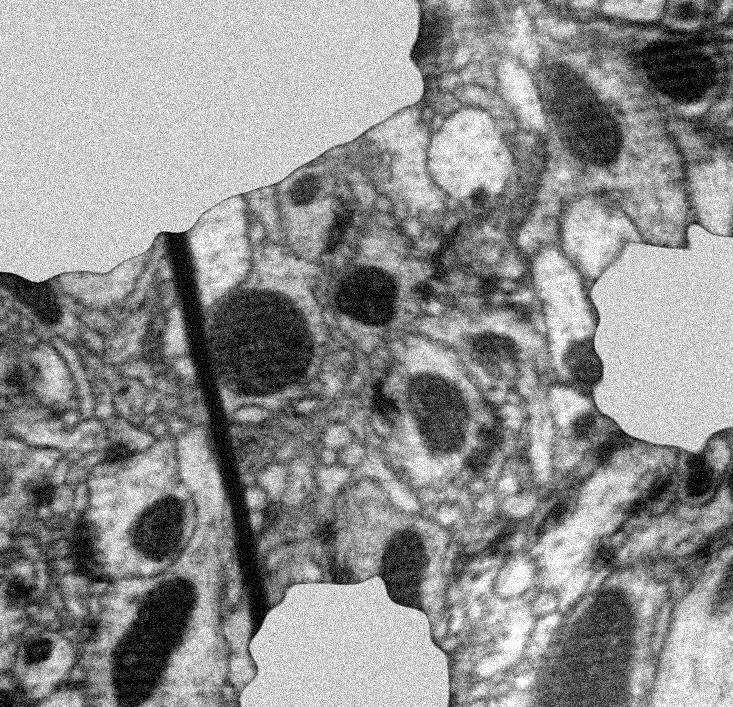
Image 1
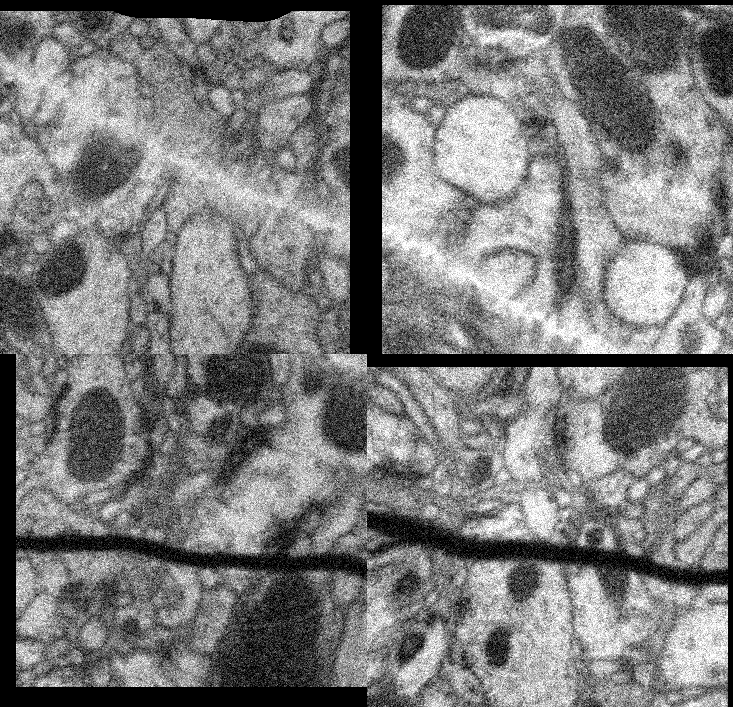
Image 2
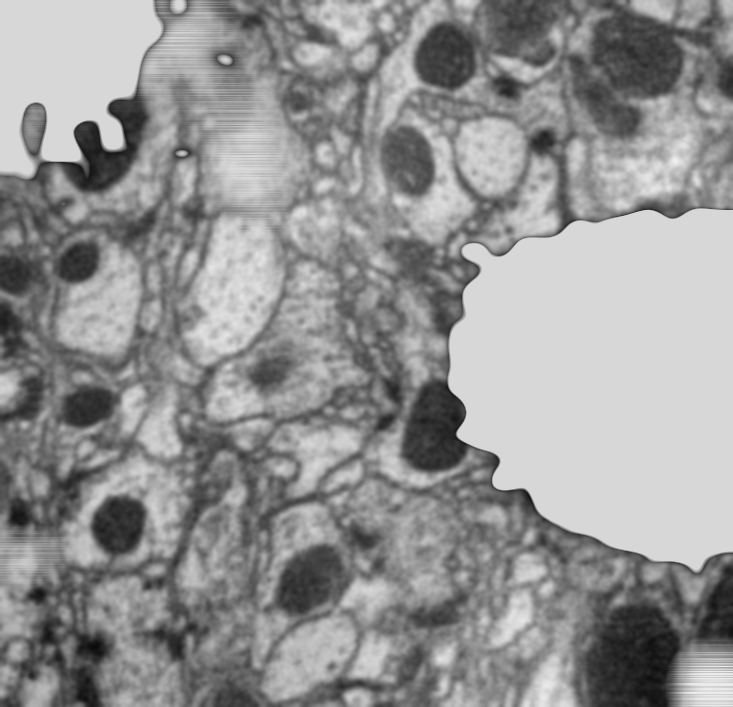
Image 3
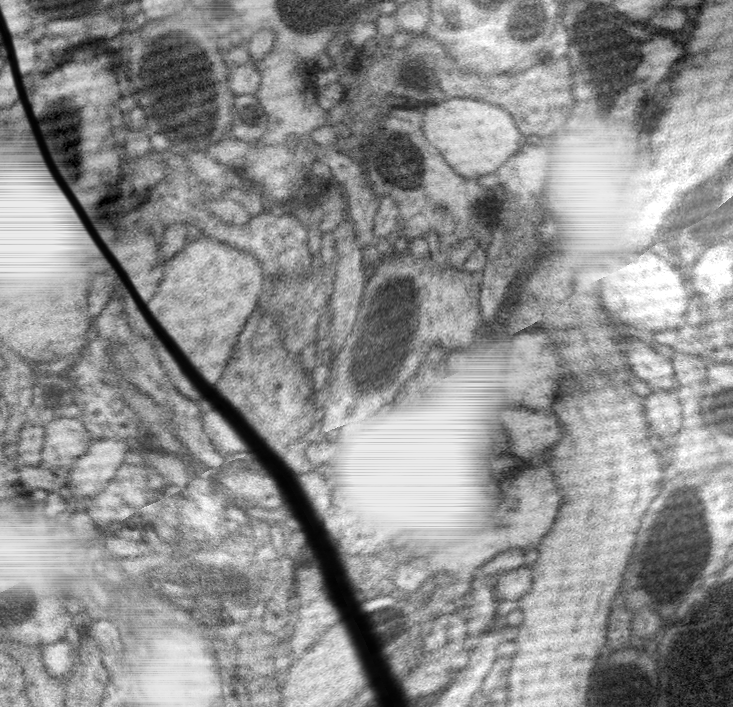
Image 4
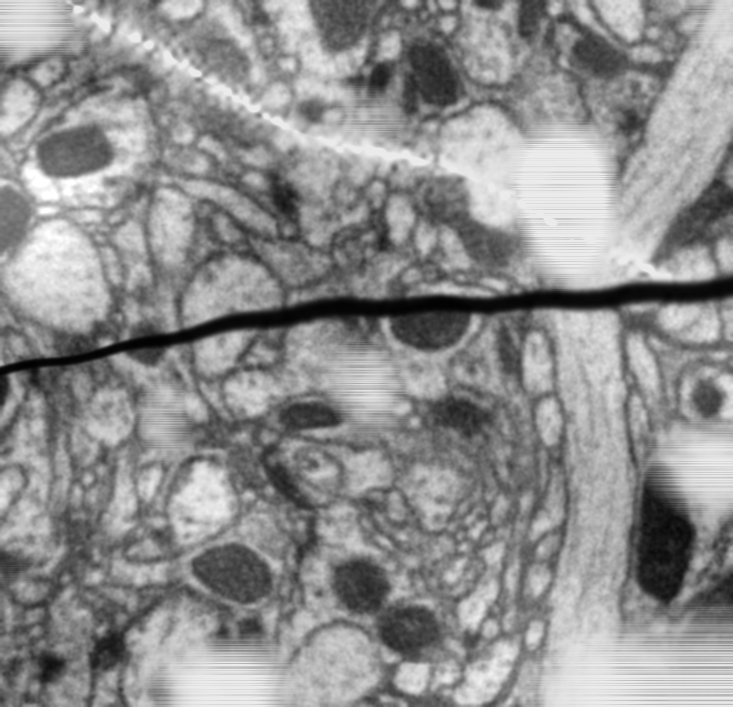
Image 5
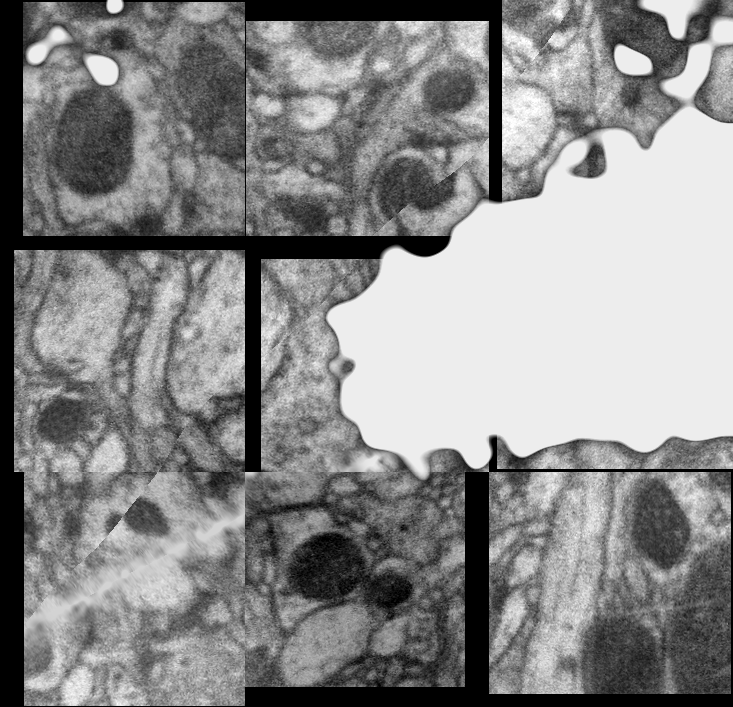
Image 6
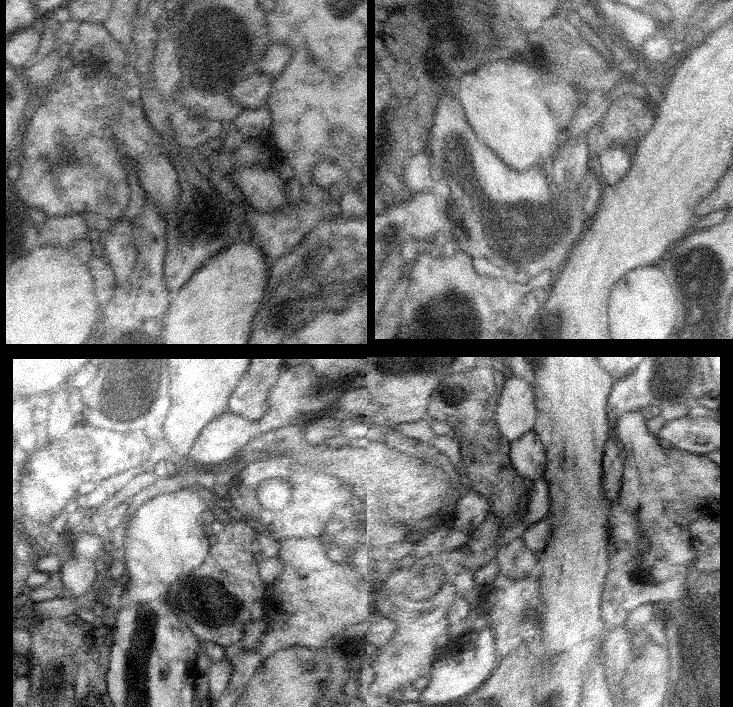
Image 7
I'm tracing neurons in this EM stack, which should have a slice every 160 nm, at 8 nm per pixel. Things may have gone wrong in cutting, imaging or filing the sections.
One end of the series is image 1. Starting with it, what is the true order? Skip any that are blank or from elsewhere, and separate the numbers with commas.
1, 2, 3, 6, 4, 5, 7

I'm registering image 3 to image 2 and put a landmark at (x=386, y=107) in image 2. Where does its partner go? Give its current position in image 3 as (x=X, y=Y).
(x=407, y=110)

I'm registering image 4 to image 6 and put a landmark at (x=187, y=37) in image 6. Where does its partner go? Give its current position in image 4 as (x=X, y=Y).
(x=154, y=31)

